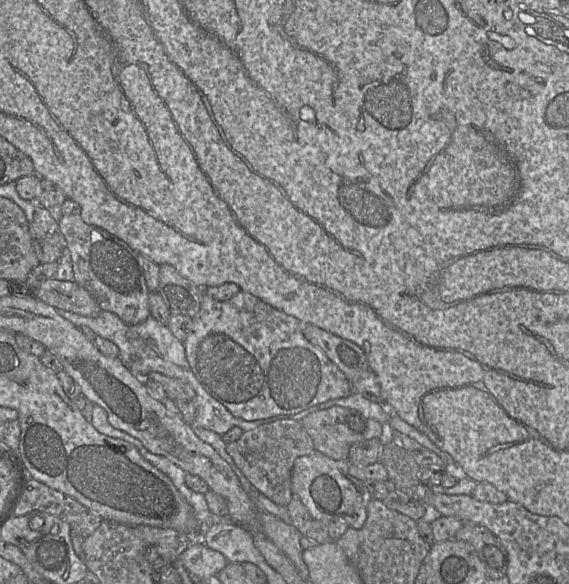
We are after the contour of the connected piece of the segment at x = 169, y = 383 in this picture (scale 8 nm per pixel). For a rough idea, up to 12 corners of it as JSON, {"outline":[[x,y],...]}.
{"outline":[[150,372],[192,425],[197,412],[195,390],[181,379]]}

